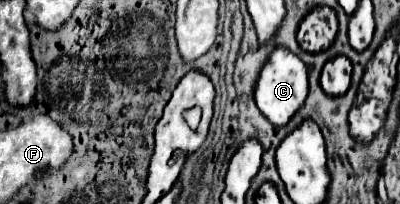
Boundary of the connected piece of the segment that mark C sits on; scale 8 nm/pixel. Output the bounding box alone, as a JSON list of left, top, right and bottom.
[254,49,308,127]

